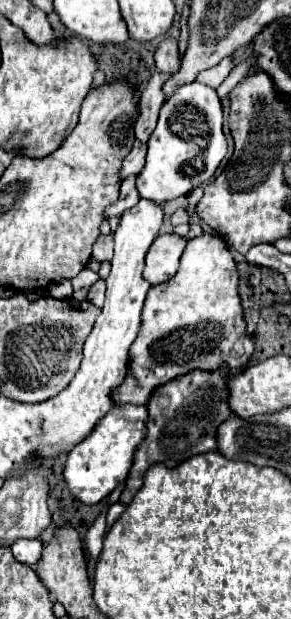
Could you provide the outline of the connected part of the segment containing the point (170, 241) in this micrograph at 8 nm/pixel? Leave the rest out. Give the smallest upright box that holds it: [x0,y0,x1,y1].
[144,234,186,286]

